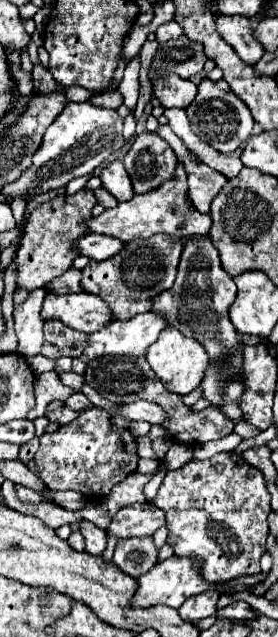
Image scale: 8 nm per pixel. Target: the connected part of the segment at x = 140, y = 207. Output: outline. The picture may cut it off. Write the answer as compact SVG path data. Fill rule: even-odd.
M177 161L175 179L171 183L163 183L163 187L157 187L155 191L147 191L143 195L135 195L131 201L119 203L113 209L107 209L103 215L89 219L87 225L91 233L103 233L117 237L121 241L137 239L137 237L151 237L155 233L167 233L173 237L189 237L189 235L205 235L211 227L211 217L201 215L197 209L193 209L187 203L187 171L181 161ZM179 207L179 213L177 213ZM179 217L179 219L177 219Z

